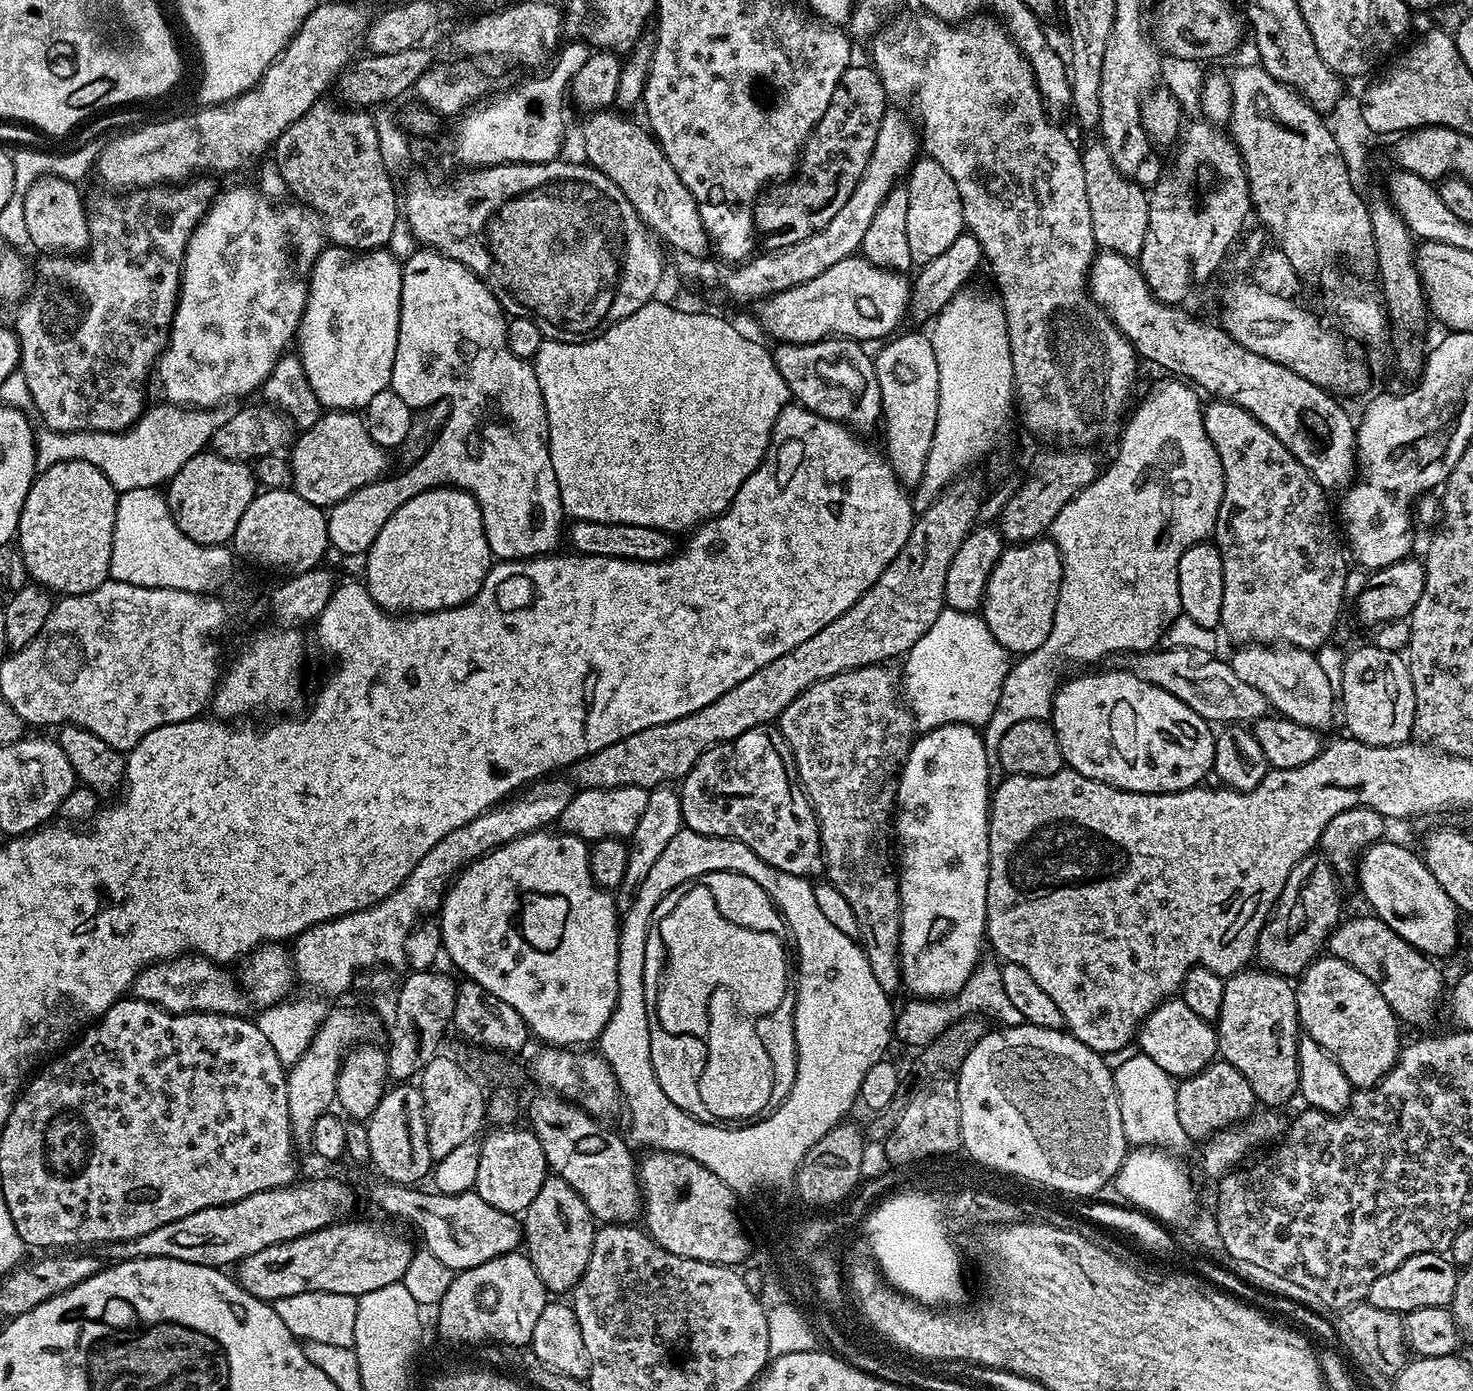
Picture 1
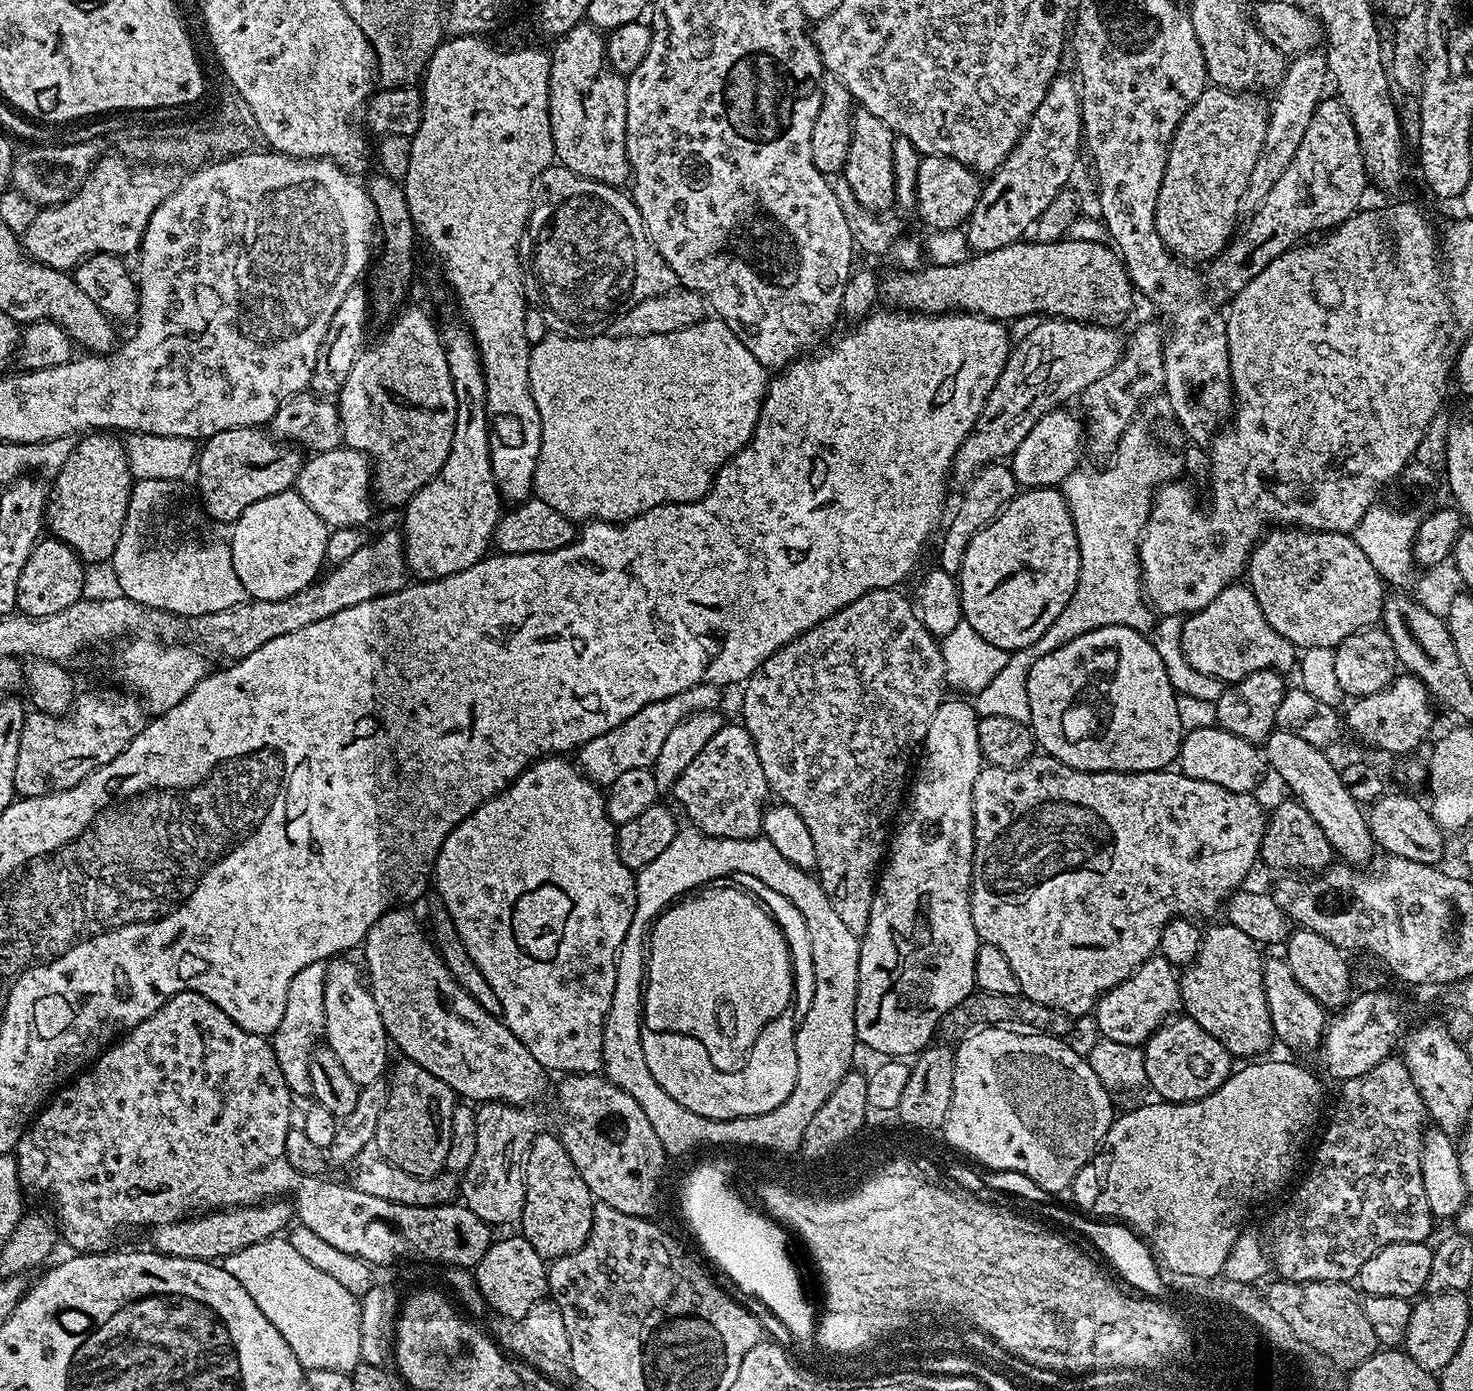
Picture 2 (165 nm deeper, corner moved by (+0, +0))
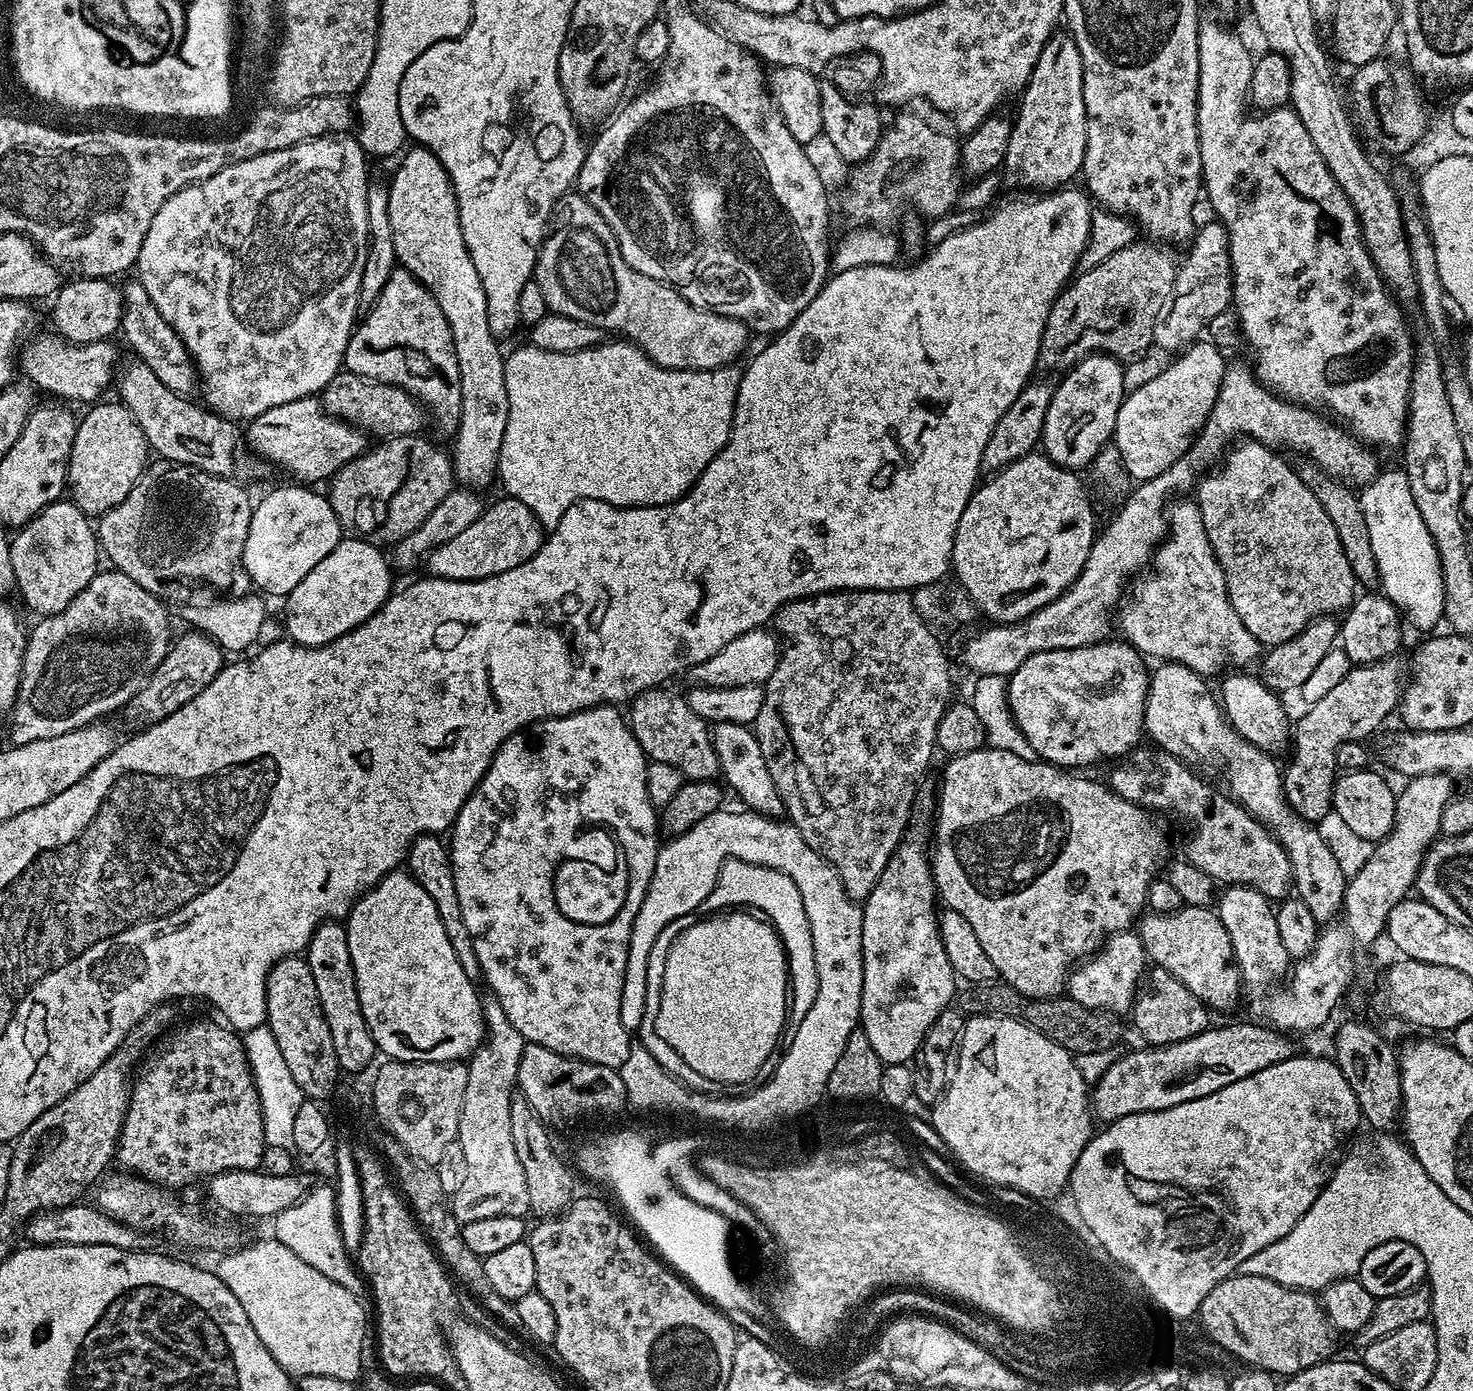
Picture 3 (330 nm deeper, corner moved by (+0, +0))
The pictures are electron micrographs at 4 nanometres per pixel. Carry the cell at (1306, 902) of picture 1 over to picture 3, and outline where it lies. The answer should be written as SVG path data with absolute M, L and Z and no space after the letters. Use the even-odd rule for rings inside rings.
M1396 658L1376 660L1373 664L1352 666L1338 686L1304 708L1304 717L1294 724L1296 750L1282 772L1286 802L1303 820L1320 822L1316 820L1333 811L1332 791L1338 775L1336 755L1341 744L1364 742L1367 736L1374 735L1388 712L1397 711L1405 687L1406 668Z

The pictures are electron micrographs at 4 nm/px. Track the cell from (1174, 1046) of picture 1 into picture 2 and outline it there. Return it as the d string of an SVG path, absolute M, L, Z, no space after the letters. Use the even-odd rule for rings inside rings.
M1162 955L1150 957L1130 978L1102 996L1094 1009L1099 1035L1114 1042L1143 1045L1169 1018L1181 1011L1177 969Z

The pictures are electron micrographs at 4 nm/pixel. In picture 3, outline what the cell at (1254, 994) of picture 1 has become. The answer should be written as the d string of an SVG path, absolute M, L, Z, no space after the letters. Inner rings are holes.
M1190 905L1177 912L1152 912L1139 921L1138 935L1145 957L1155 967L1174 974L1209 1009L1232 1008L1239 1002L1240 967L1236 965L1234 946L1230 934L1226 934L1226 926L1222 926L1219 911Z

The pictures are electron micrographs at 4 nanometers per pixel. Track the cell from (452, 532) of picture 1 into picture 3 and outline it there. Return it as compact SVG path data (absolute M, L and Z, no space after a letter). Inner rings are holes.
M410 148L399 157L400 169L388 184L394 250L399 267L414 274L414 278L430 290L438 306L442 306L442 314L446 314L454 338L462 386L460 425L454 433L456 445L450 448L452 471L461 485L484 490L491 480L497 479L496 464L500 461L502 434L506 434L506 418L512 409L512 401L506 398L505 353L500 352L501 341L490 330L486 290L482 290L482 278L478 278L478 270L474 270L474 262L470 262L462 238L452 180L429 148Z

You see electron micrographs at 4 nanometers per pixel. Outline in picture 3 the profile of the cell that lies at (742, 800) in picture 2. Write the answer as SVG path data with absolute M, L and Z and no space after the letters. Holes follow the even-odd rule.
M667 687L648 688L635 696L626 708L626 719L649 761L666 762L680 771L685 781L716 780L720 776L718 754L712 745L707 720L690 710L683 695L667 692Z

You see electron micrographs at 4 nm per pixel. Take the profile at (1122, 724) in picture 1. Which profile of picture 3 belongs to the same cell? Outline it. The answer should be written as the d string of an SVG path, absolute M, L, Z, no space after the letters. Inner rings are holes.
M1109 638L1100 641L1098 644L1082 646L1074 650L1046 650L1042 654L1034 654L1034 658L1026 658L1026 662L1022 662L1022 666L1018 666L1015 674L1007 677L1008 708L1012 712L1013 718L1016 719L1016 724L1020 728L1021 734L1026 738L1026 742L1030 742L1030 746L1034 746L1037 757L1047 763L1055 764L1065 770L1080 770L1083 769L1080 768L1083 764L1096 764L1099 760L1113 759L1112 761L1115 761L1117 758L1127 756L1133 748L1137 747L1146 732L1144 728L1144 711L1148 701L1150 668L1147 668L1144 663L1146 663L1145 657L1139 650L1120 638Z

